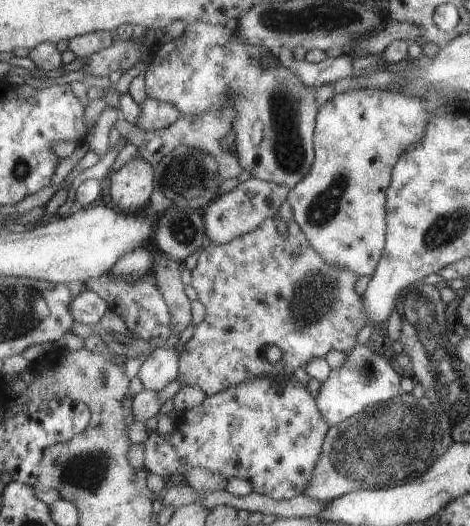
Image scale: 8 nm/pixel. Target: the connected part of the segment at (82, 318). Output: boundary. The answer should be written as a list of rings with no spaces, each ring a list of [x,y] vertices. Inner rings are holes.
[[[89,289],[81,290],[68,303],[68,310],[73,321],[89,326],[97,323],[107,309],[105,300]]]

